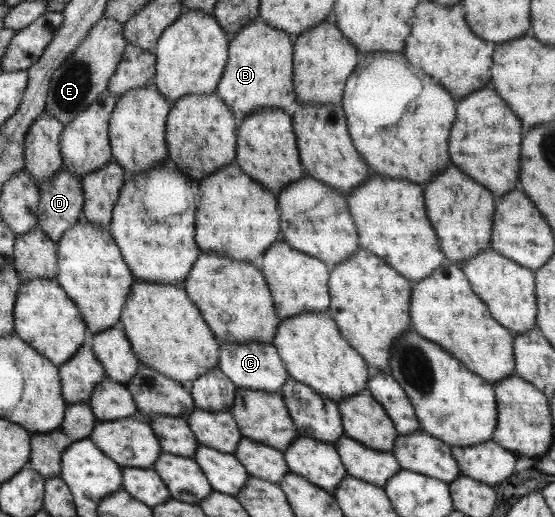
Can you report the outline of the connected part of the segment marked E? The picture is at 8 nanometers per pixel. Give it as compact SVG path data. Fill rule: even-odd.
M100 17L92 25L88 35L70 53L70 57L66 57L60 66L56 67L55 73L48 82L43 112L60 121L62 126L72 121L77 112L85 110L102 92L107 91L109 79L114 75L116 65L124 54L125 46L122 25L116 19Z

